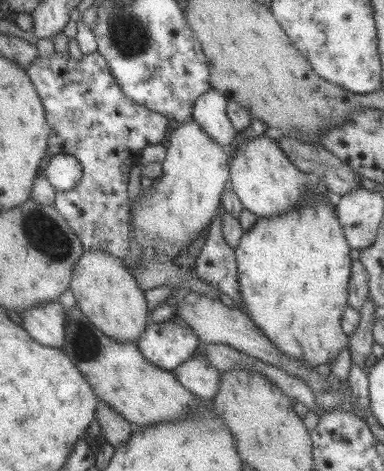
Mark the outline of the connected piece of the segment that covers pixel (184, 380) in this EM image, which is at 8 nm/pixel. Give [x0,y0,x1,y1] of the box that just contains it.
[172,352,221,401]

